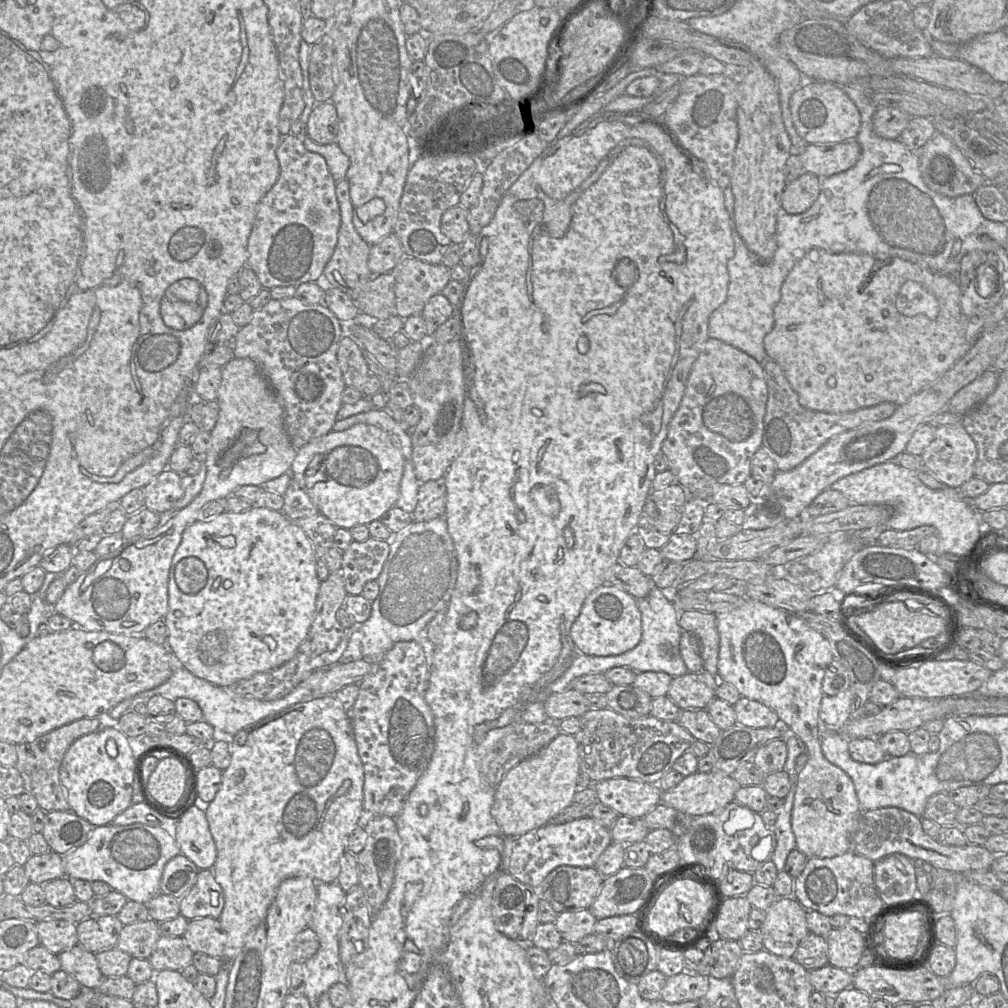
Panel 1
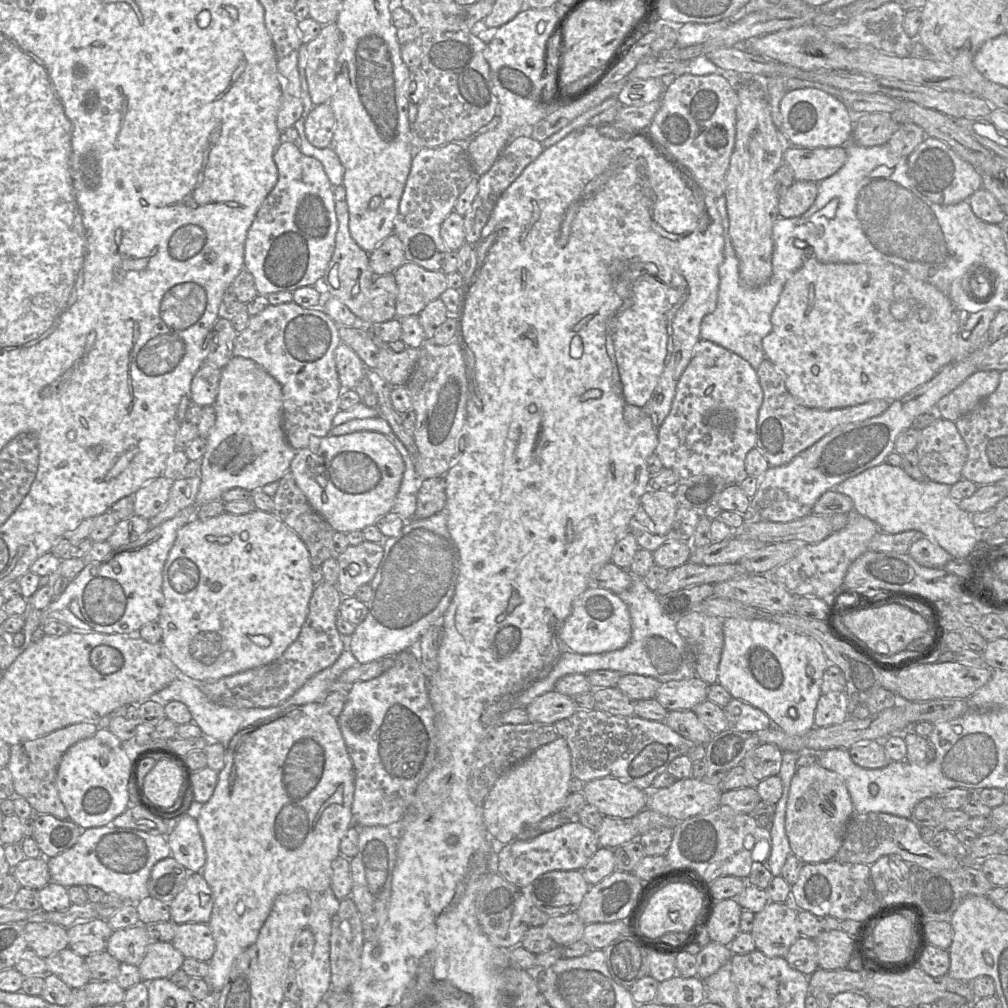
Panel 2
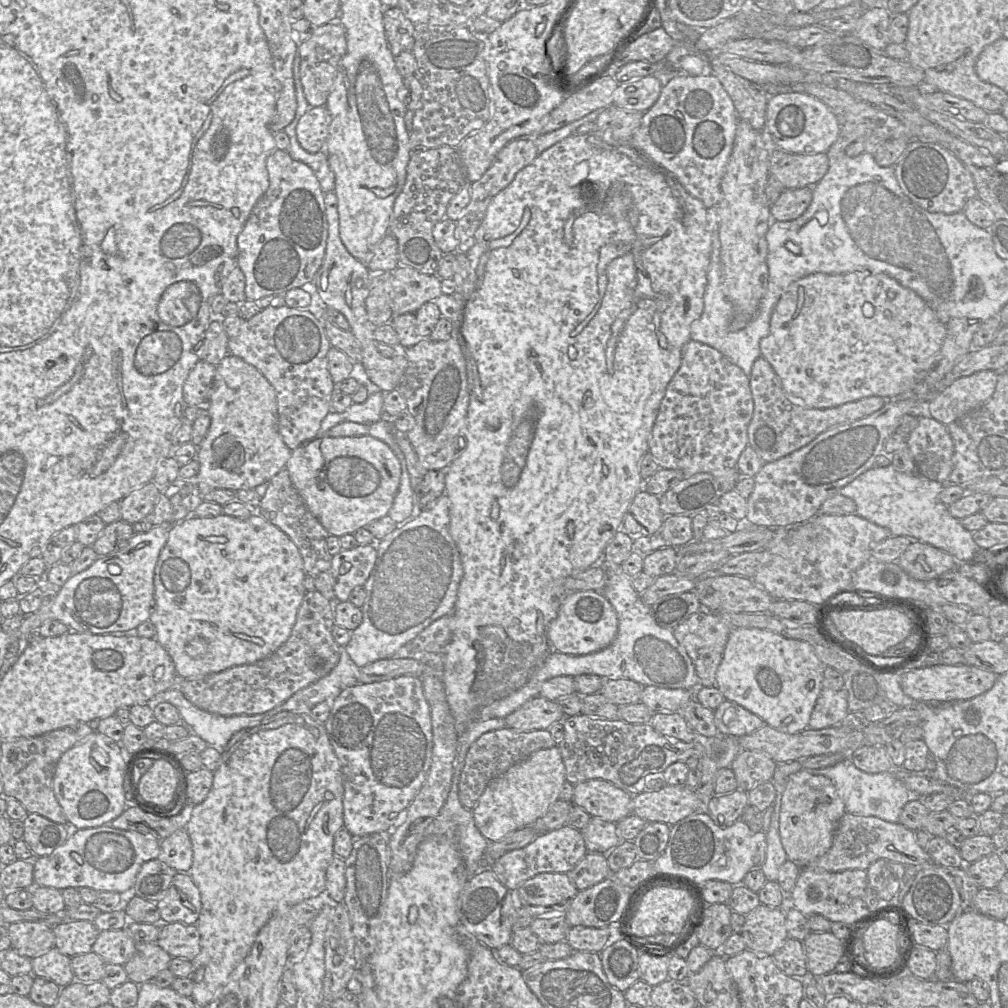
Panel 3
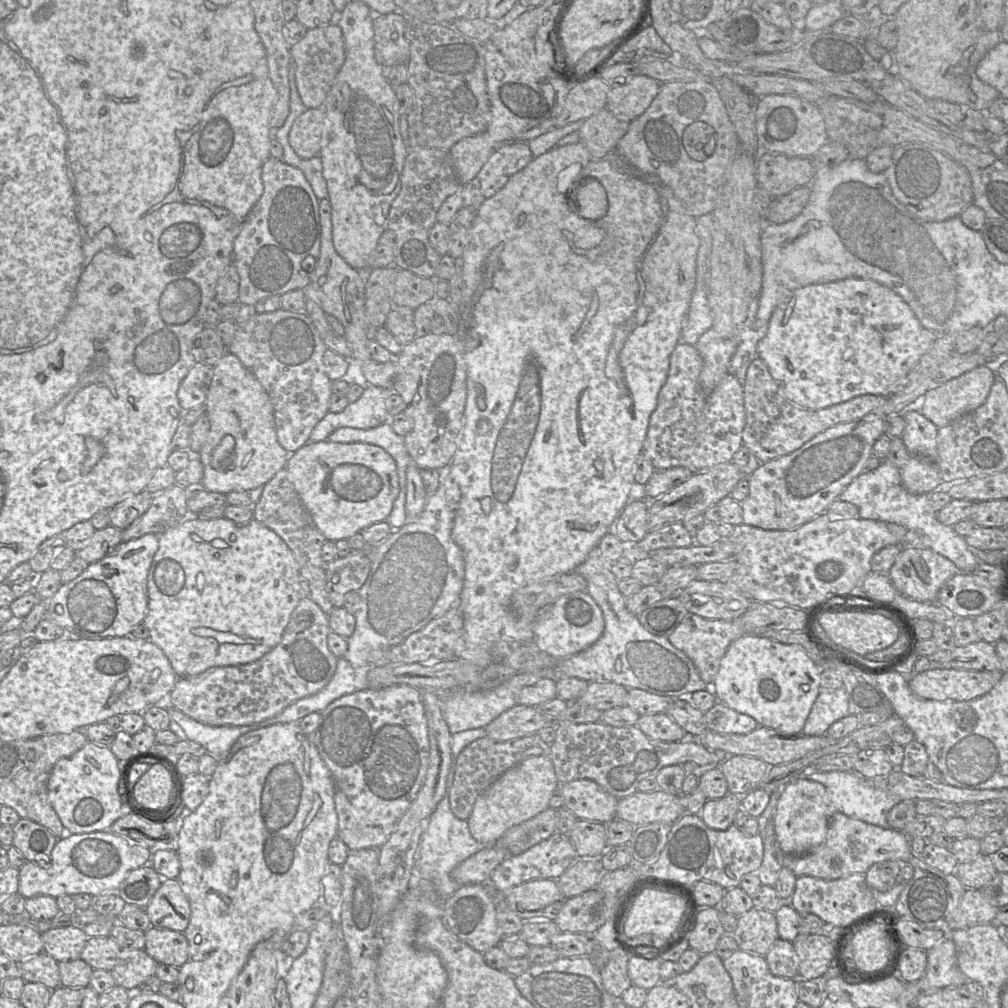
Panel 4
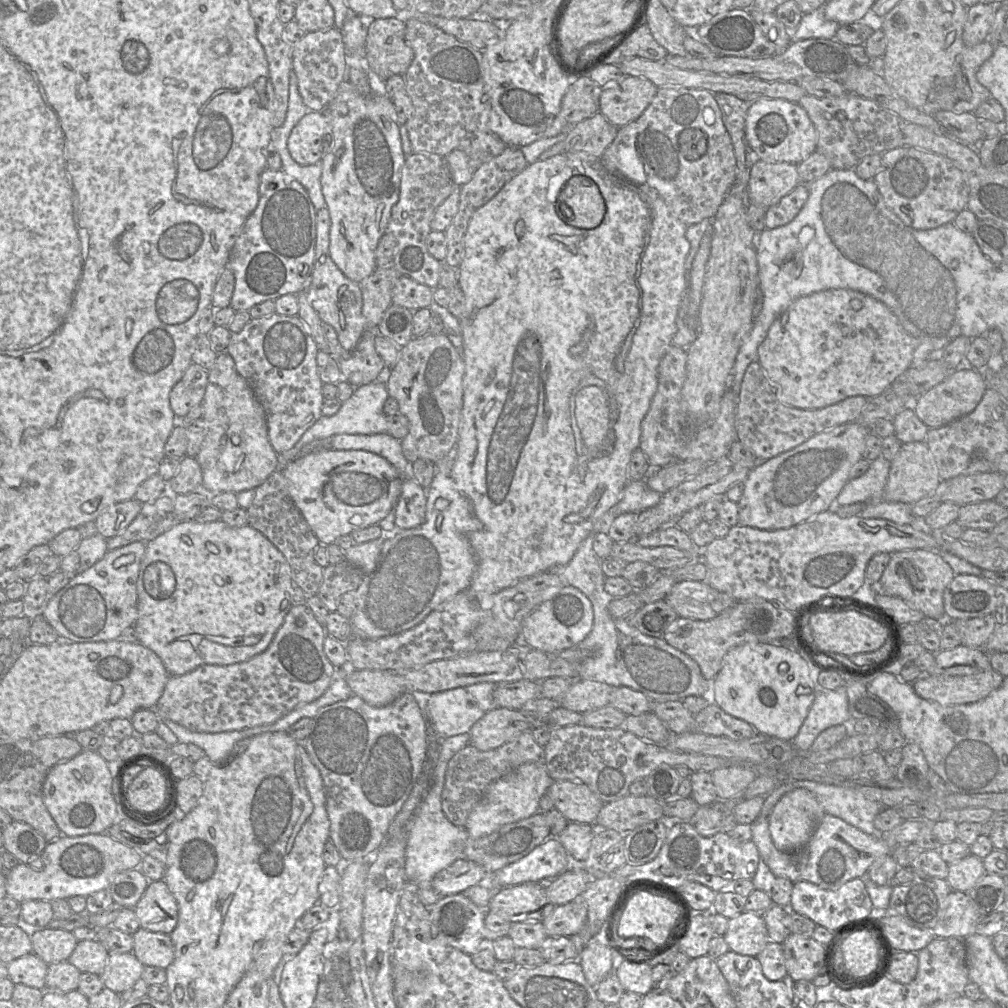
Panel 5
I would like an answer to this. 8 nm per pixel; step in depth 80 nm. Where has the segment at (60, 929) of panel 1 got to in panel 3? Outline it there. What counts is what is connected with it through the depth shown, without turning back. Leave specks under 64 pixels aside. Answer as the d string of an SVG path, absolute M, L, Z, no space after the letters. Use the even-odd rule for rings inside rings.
M18 922L8 926L11 948L30 959L42 956L54 948L53 927L39 922Z

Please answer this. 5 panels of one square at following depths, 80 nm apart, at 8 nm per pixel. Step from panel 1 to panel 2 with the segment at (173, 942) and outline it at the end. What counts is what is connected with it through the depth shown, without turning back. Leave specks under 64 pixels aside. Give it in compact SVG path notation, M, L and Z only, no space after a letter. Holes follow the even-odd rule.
M152 941L137 965L143 982L167 978L181 969L185 956L171 942Z

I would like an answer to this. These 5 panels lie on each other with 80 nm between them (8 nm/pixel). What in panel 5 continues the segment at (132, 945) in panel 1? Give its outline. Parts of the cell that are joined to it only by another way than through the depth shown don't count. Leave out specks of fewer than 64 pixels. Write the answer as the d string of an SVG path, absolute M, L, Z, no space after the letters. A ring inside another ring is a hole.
M87 939L78 941L67 961L81 973L100 975L107 964L109 956L106 949L97 940Z

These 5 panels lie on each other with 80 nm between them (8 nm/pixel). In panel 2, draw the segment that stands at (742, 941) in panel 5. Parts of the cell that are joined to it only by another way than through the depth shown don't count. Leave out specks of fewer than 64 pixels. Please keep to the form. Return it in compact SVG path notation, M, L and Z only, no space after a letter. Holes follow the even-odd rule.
M769 902L754 916L752 930L756 950L769 957L785 957L791 945L801 936L799 931L798 910L792 903Z

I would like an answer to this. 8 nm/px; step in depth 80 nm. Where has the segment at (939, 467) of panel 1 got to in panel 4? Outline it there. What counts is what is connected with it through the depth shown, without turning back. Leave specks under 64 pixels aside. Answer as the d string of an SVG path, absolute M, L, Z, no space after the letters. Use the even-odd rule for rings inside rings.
M907 411L903 417L905 428L901 439L910 455L936 463L939 428L918 411Z

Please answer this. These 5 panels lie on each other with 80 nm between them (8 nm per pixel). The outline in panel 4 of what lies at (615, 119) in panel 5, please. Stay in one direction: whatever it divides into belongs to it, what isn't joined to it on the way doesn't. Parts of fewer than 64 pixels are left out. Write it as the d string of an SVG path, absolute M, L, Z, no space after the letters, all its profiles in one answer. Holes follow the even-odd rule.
M635 75L624 84L612 85L606 108L619 120L632 122L642 115L658 95L661 84L645 75Z

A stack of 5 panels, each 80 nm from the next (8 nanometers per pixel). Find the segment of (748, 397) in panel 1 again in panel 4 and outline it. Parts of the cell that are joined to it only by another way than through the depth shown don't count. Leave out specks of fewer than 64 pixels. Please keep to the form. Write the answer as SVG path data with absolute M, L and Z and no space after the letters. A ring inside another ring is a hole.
M679 343L670 357L667 380L658 395L657 407L650 416L643 452L655 470L684 467L693 474L702 473L722 463L731 462L734 454L743 446L742 434L746 423L744 385L731 373L712 390L706 391L699 384L703 359L694 345Z

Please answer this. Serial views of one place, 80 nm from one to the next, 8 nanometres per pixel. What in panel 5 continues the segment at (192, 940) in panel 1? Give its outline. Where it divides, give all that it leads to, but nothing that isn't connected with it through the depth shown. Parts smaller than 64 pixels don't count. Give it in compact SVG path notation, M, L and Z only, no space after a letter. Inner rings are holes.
M140 928L132 936L132 953L144 966L165 969L173 962L174 945L170 934Z

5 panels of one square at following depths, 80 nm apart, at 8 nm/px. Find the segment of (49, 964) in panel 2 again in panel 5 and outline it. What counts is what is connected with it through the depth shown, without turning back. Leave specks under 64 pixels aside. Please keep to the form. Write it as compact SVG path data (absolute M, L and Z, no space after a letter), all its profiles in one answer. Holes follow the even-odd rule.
M33 953L7 963L8 978L15 984L45 989L49 965Z

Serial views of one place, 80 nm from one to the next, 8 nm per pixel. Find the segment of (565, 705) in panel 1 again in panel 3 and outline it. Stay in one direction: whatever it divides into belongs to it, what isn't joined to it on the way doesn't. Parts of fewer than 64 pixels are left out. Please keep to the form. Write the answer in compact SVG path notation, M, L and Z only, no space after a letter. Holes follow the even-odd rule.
M537 696L507 715L504 720L505 728L529 732L547 730L554 723L563 721L564 718L561 706L556 701Z

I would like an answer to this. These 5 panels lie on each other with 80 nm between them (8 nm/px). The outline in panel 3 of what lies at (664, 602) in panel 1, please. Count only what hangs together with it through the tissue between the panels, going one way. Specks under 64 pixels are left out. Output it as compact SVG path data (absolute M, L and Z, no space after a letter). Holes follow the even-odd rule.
M604 559L596 565L601 565L606 573L607 582L601 592L613 606L618 618L618 632L613 642L599 651L586 655L569 655L551 651L543 665L532 677L528 676L521 684L511 689L509 692L510 696L507 698L479 709L474 715L474 721L505 718L507 715L518 710L529 700L539 696L541 687L545 681L558 676L570 676L574 678L580 675L597 675L604 681L629 679L643 686L656 686L667 689L696 689L703 687L686 649L675 638L673 634L674 630L661 628L655 623L650 613L650 606L643 603L640 595L632 586L631 578L633 577L627 576L623 572L621 565L606 562Z

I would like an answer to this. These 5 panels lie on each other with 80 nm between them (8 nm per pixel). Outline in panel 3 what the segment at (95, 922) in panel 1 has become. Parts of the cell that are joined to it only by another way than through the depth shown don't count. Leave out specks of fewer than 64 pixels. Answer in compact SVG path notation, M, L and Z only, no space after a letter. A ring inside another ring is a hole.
M92 921L66 922L53 927L55 946L60 953L73 957L92 951L92 946L100 934Z

